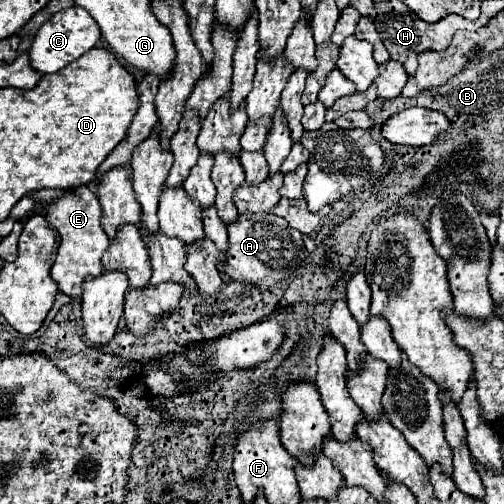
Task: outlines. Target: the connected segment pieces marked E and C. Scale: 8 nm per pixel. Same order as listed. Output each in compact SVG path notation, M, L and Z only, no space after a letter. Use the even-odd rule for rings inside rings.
M79 186L75 190L63 192L61 198L55 198L47 206L47 220L59 232L59 250L55 264L51 268L51 278L57 282L59 290L71 298L81 296L83 280L87 276L99 276L103 272L101 256L109 246L109 236L101 228L101 206L95 192L89 186Z
M71 6L67 10L55 12L35 34L31 48L29 48L29 62L31 68L41 74L53 74L61 68L65 68L69 62L77 60L85 52L89 52L93 46L97 46L101 38L101 30L97 22L89 16L89 12L81 6Z

